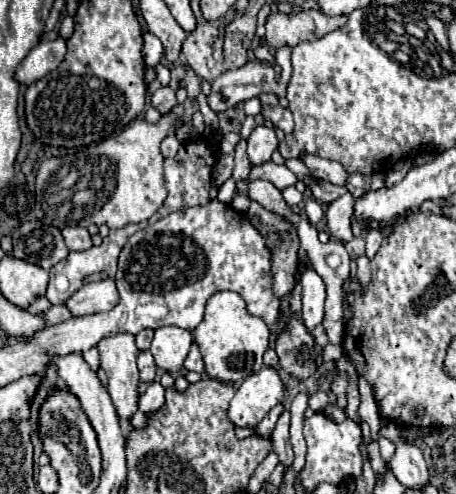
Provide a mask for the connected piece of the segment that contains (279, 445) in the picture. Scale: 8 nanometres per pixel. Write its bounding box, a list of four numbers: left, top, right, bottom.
[271,410,295,474]

